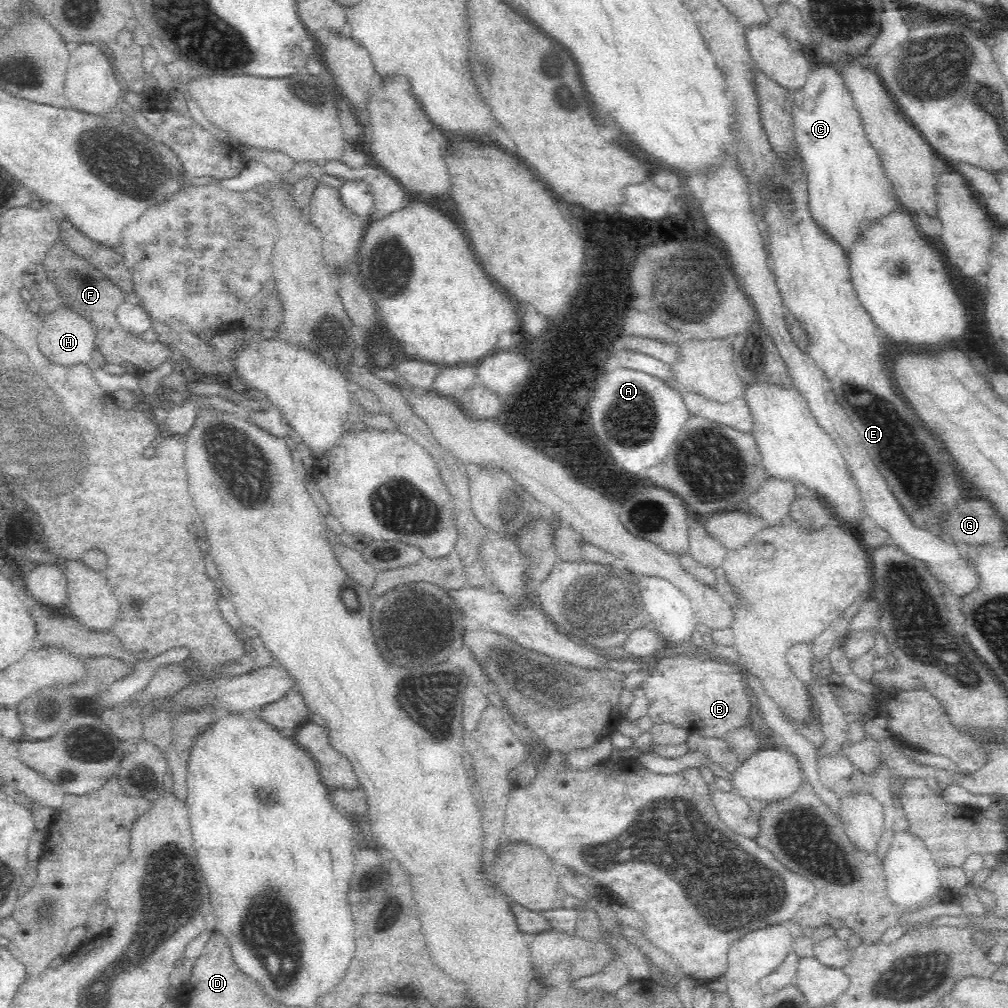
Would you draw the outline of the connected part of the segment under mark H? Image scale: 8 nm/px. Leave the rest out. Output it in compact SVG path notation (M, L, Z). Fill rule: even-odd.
M60 305L52 313L42 315L44 326L40 332L40 350L58 364L87 364L95 346L95 332L91 324L68 306Z

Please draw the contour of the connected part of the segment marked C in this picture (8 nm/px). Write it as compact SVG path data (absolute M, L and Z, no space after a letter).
M827 61L815 68L809 68L802 92L808 104L791 109L791 129L796 153L806 164L810 211L816 222L848 251L848 244L856 235L856 226L899 208L893 182L888 178L884 159L880 157L878 149L872 145L872 140L868 139L868 127L864 125L861 110L856 104L854 94L839 73L837 63L831 64Z

